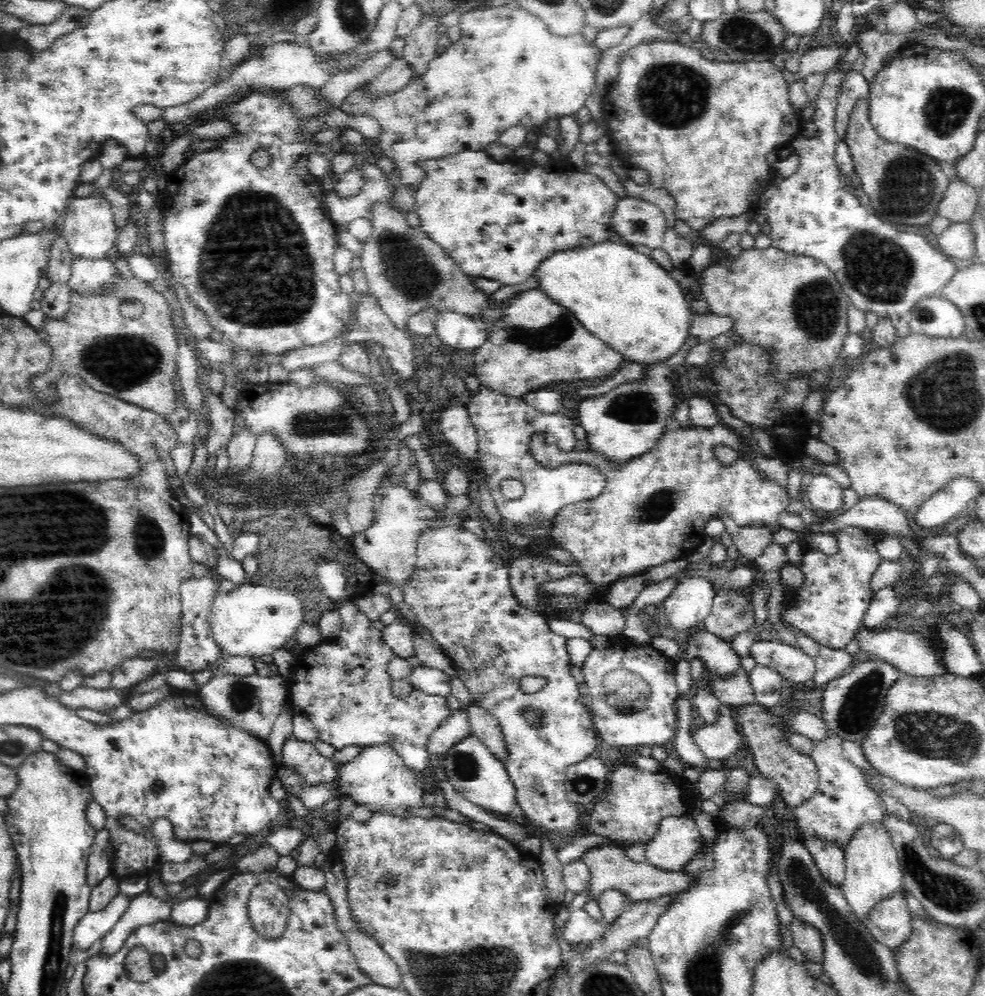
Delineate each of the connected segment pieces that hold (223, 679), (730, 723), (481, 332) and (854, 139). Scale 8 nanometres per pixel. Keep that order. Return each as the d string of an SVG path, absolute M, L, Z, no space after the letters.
M226 674L214 676L199 688L197 694L208 713L225 720L234 729L241 729L254 737L267 740L276 718L281 714L283 701L289 697L289 686L288 679L280 675L262 677Z
M720 706L718 714L716 723L698 727L691 737L706 758L727 763L740 750L744 750L744 743L748 742L740 736L737 720L732 717L730 708Z
M440 311L435 322L435 334L446 346L474 350L486 342L490 332L482 317Z
M859 98L852 114L850 114L845 142L853 159L856 184L860 184L864 193L870 197L872 209L877 217L904 229L912 229L915 226L928 225L930 220L938 215L938 204L944 198L952 179L948 178L948 174L942 170L940 163L936 159L919 153L912 147L886 141L886 139L882 138L882 135L878 135L878 131L870 123L867 98Z

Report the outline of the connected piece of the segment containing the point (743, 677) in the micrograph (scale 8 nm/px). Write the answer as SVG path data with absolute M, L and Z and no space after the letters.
M744 671L737 673L734 677L716 677L710 674L707 683L714 690L717 699L732 707L744 705L756 705L757 699L754 688L751 686L749 674Z

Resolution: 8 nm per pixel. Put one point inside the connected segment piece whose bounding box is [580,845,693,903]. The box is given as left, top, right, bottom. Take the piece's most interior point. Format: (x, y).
(611, 869)

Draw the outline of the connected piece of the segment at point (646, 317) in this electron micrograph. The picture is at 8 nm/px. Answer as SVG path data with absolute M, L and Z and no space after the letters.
M610 241L586 248L570 248L542 260L533 276L537 288L541 288L556 304L574 313L584 329L608 343L614 350L620 351L626 363L654 365L666 361L678 351L684 350L691 341L689 335L693 313L683 292L684 285L656 264L646 250L637 252L630 245Z

